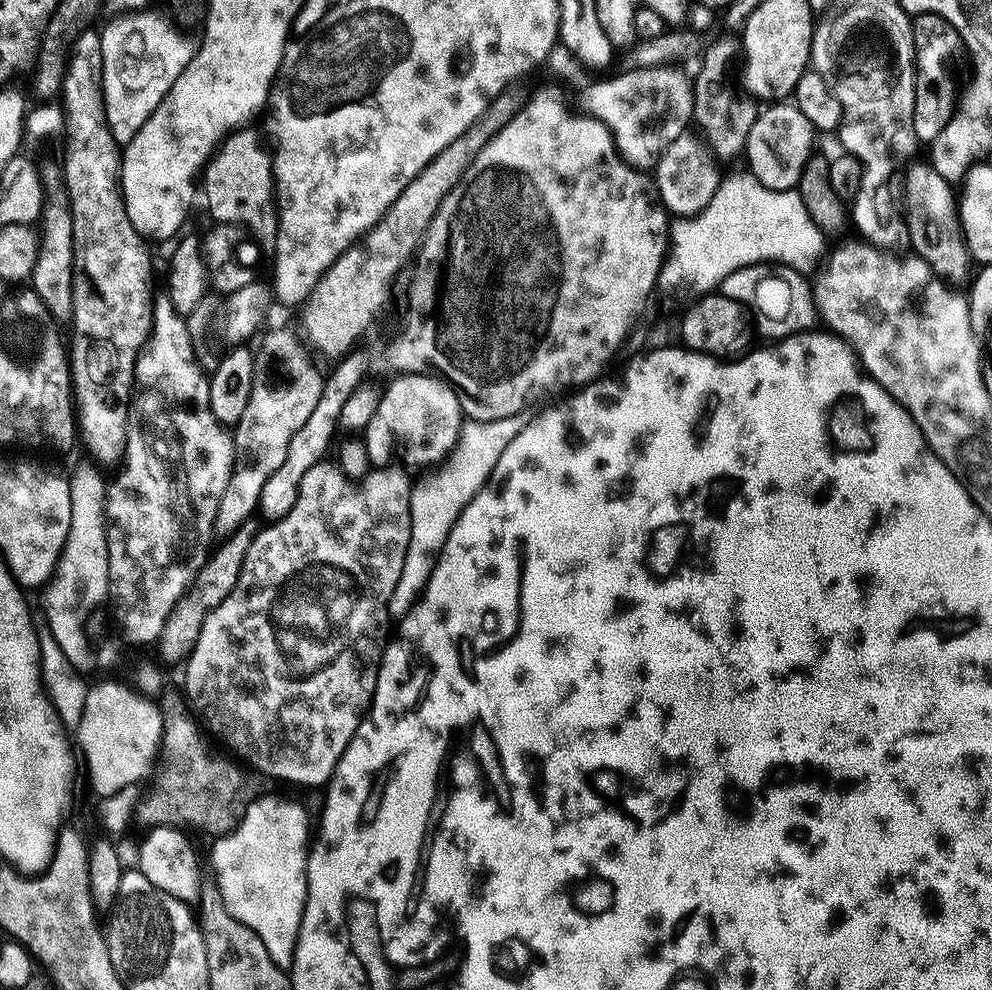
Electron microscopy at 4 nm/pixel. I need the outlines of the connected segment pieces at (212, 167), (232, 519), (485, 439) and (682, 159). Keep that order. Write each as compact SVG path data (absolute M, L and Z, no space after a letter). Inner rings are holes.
M237 130L224 137L211 160L202 169L202 200L208 203L208 212L217 224L235 224L243 230L268 258L275 257L276 235L278 234L278 209L276 193L272 179L272 158L267 147L260 145L260 140L252 130Z
M272 332L261 342L260 349L255 349L254 355L256 361L250 402L246 402L242 418L234 425L236 458L232 461L226 494L222 494L222 502L218 502L214 532L220 538L253 519L260 503L262 486L266 486L266 478L270 478L270 474L282 466L290 438L306 423L306 418L310 418L314 406L318 406L326 379L325 373L316 369L315 362L304 356L304 348L296 336ZM280 364L288 364L288 368Z
M527 411L497 420L465 419L452 451L431 469L433 472L425 480L417 479L413 483L410 494L410 546L406 546L406 558L402 562L398 586L394 586L394 594L390 594L389 617L405 616L412 609L428 584L454 522L458 522L462 510L466 510L474 494L478 494L478 490L490 478L494 466L498 466L498 458L502 458L502 450L506 450L506 446L510 446L510 442L518 438L529 419Z
M685 134L674 138L674 142L670 142L670 146L666 146L660 155L654 169L660 200L673 217L698 215L713 198L722 179L717 157L708 144L699 135L696 136Z

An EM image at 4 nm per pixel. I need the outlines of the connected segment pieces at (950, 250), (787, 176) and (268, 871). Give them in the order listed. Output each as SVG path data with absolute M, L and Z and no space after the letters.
M927 163L914 165L904 180L904 196L908 199L906 219L911 251L927 262L941 280L952 286L960 286L964 279L969 279L974 261L968 253L968 244L964 241L958 196L957 193L952 193L952 188L950 181L942 178L942 174L938 174L938 170L934 170Z
M774 102L765 108L757 113L747 136L744 158L748 160L748 170L770 189L793 190L799 185L805 164L814 154L815 128L795 103Z
M265 794L259 800L255 800L250 806L250 810L246 810L246 814L233 832L226 836L217 836L211 841L212 844L212 872L216 875L216 888L218 891L218 899L224 903L224 909L234 917L238 922L242 922L246 926L250 926L250 930L254 930L254 934L258 934L258 938L262 938L262 946L266 946L266 954L270 954L270 958L274 958L274 962L280 968L285 970L291 969L292 959L296 953L296 943L298 942L298 930L302 922L302 914L304 913L304 903L306 902L306 894L308 893L308 854L310 851L310 832L308 836L308 812L309 809L303 803L299 804L296 800L287 800L284 796L271 796Z

